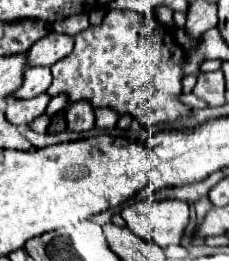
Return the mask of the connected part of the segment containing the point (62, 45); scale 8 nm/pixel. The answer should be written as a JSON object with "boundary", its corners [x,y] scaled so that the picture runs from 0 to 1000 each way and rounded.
{"boundary":[[[218,119],[201,149],[175,149],[148,180],[131,180],[131,249],[183,249],[183,257],[227,257],[245,234],[279,226],[306,211],[323,188],[323,149],[279,126]]]}

